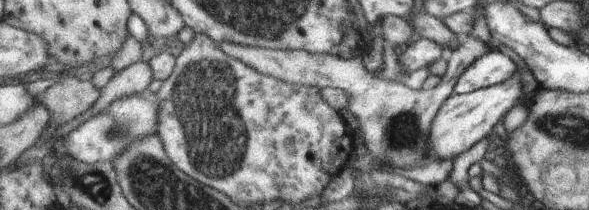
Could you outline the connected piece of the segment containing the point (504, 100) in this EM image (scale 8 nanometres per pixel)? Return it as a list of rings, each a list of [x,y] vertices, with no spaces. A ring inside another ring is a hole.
[[[521,75],[514,77],[502,84],[491,86],[482,90],[474,91],[468,94],[455,94],[447,98],[444,104],[441,104],[438,114],[433,120],[431,133],[428,135],[430,140],[430,150],[426,151],[426,157],[431,160],[454,159],[457,155],[469,151],[473,145],[483,141],[491,129],[501,121],[506,113],[515,107],[523,93],[521,87]]]

